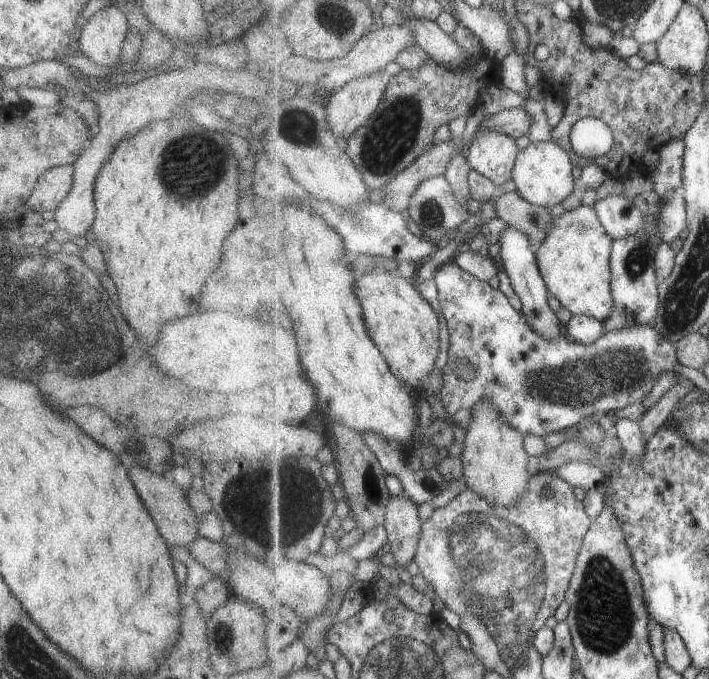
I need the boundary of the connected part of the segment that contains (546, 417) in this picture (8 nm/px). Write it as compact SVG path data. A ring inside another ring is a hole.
M454 261L440 266L434 278L438 285L444 319L448 321L451 342L449 359L442 371L441 402L451 420L457 426L463 426L466 433L475 420L475 407L483 399L487 399L503 414L507 424L511 424L523 436L547 437L571 428L597 413L611 415L613 411L625 406L641 403L653 390L657 376L663 372L673 372L673 366L679 363L678 343L667 340L663 332L659 332L655 322L606 331L593 344L571 341L565 334L561 338L549 340L547 336L539 336L539 332L531 328L527 316L522 310L515 310L501 290L493 289L489 282L469 274ZM461 356L467 357L476 369L471 382L457 379L455 362Z

